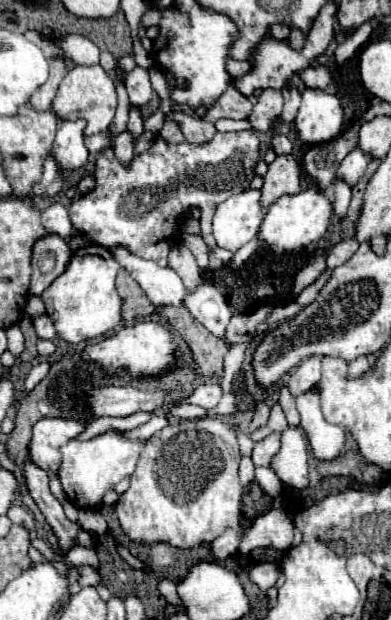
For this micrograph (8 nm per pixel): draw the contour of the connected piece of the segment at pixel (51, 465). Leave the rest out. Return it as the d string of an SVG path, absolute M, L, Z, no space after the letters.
M66 422L66 424L36 424L34 436L30 444L30 462L48 472L50 478L50 492L60 500L66 502L66 494L58 480L58 470L62 464L60 446L68 440L78 436L88 424L80 422Z

